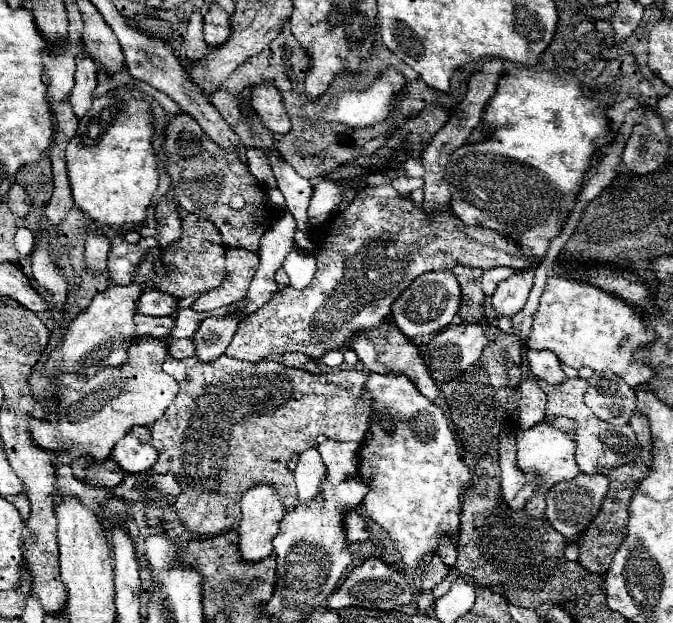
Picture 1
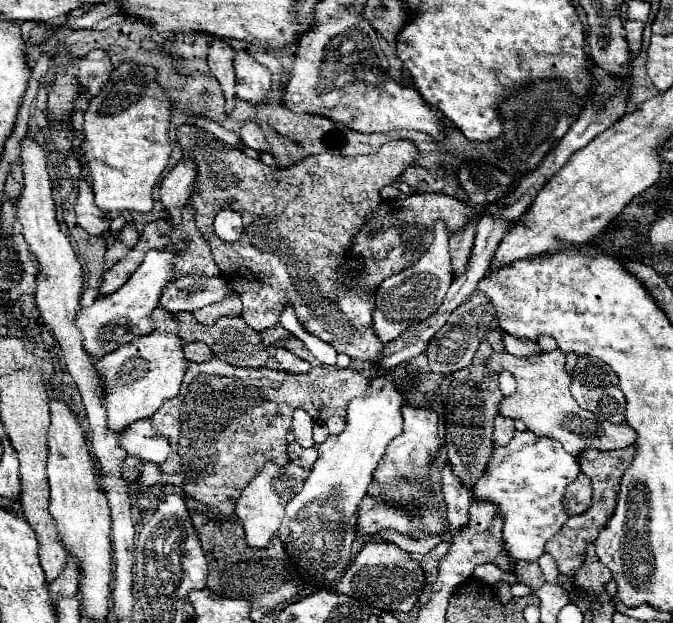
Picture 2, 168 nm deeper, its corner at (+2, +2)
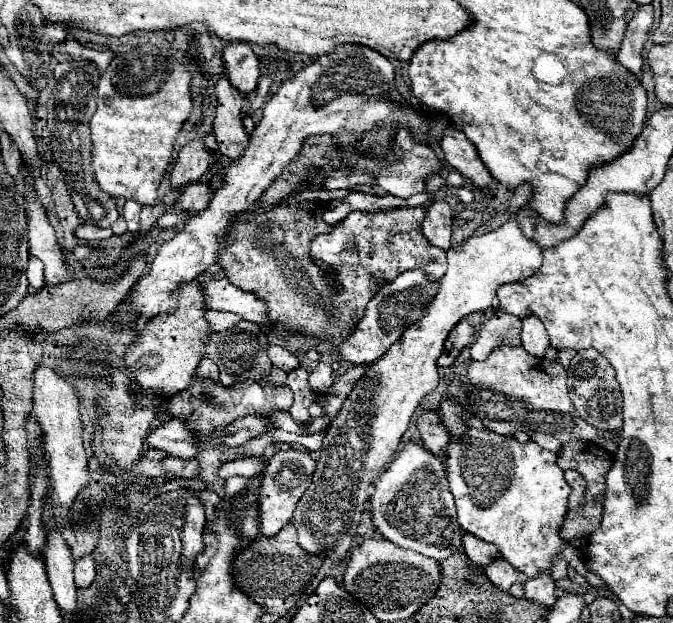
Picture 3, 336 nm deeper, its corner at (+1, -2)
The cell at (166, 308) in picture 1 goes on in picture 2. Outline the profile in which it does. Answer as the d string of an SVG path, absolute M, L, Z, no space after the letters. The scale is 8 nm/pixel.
M178 277L166 285L160 297L160 307L176 311L196 311L204 305L222 301L230 295L230 285L222 277L196 279L196 277Z

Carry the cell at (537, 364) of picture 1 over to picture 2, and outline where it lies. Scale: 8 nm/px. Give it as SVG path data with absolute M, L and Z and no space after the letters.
M504 335L504 345L506 345L508 353L516 355L516 357L534 357L534 355L542 353L542 349L536 345L536 341L514 339L512 335Z

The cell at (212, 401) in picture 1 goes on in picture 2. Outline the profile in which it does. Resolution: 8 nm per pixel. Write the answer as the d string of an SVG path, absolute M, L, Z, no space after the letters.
M212 357L204 363L188 363L184 381L180 385L178 397L166 401L152 417L154 429L170 441L170 457L160 465L162 473L182 473L182 491L186 497L196 499L206 505L208 511L224 521L234 515L234 505L238 493L246 487L262 469L262 465L274 461L276 465L290 463L287 454L286 433L292 431L294 409L304 409L314 421L324 421L332 415L346 417L346 405L366 393L370 387L368 379L356 369L332 369L332 367L312 367L306 375L292 375L286 371L276 371L268 367L232 367L230 363Z

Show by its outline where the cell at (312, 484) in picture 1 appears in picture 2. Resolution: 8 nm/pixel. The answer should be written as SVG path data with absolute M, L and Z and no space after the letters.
M296 409L292 419L294 419L294 437L296 437L296 442L304 448L313 447L315 445L313 440L314 423L308 417L308 413L302 411L302 409Z

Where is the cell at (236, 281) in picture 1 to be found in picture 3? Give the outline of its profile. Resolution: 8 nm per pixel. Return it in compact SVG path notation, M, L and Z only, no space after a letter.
M209 311L207 321L213 331L227 331L233 325L237 325L241 321L241 317L235 313L225 313L225 311Z

